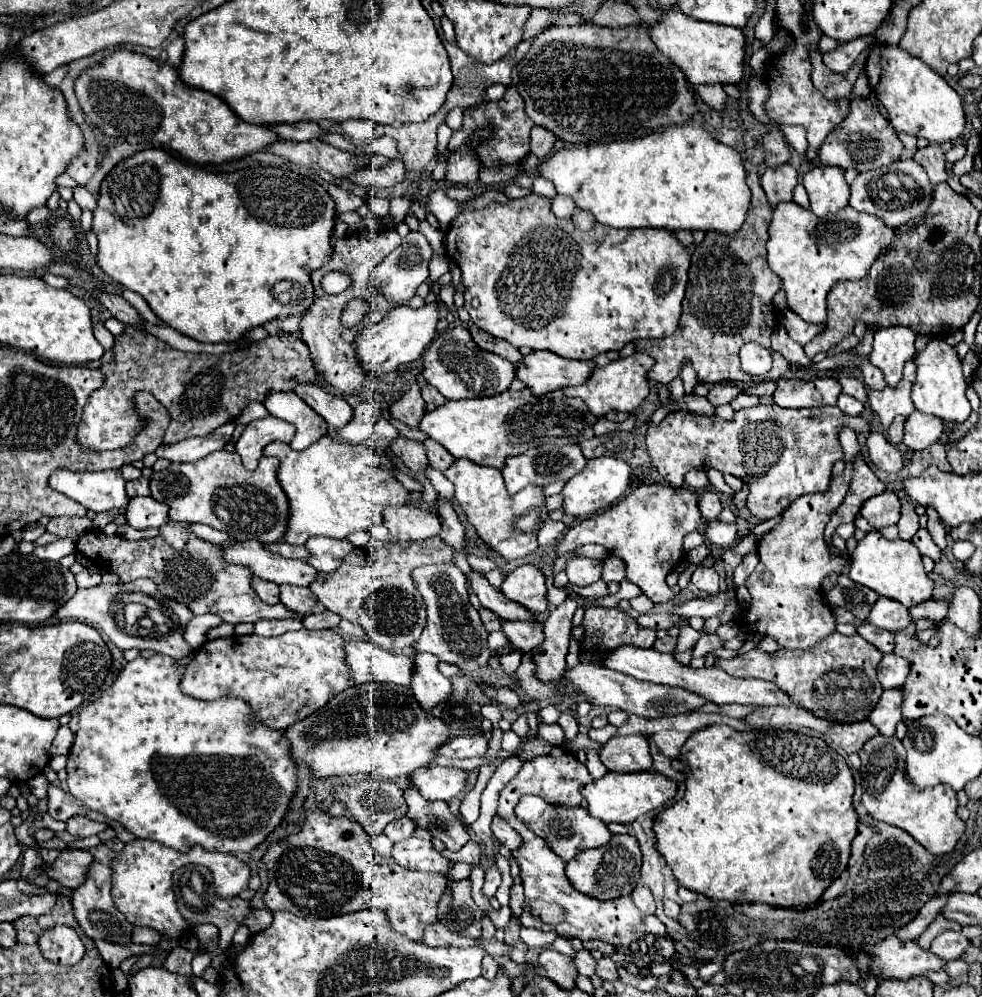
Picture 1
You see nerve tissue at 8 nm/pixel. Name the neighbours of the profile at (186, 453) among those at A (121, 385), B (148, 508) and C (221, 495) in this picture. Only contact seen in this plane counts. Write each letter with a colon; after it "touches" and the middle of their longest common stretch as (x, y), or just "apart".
A: touches (199, 436)
B: apart
C: touches (197, 459)

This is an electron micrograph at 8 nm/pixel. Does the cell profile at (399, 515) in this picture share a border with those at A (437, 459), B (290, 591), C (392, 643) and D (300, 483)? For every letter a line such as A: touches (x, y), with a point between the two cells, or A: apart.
A: apart
B: apart
C: touches (404, 541)
D: touches (383, 511)

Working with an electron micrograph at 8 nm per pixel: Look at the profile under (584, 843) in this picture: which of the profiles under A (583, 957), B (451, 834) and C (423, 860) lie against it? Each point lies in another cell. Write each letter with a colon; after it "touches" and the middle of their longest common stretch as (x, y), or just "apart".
A: apart
B: apart
C: apart

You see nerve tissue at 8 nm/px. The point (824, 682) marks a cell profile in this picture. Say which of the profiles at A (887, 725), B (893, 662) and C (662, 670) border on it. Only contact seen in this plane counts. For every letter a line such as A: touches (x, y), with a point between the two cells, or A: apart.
A: touches (875, 705)
B: touches (877, 675)
C: touches (760, 679)

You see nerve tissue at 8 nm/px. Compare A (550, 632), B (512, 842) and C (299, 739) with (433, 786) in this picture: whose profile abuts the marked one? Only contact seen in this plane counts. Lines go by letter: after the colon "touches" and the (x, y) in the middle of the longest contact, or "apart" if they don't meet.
A: apart
B: apart
C: touches (416, 769)

